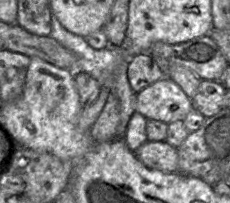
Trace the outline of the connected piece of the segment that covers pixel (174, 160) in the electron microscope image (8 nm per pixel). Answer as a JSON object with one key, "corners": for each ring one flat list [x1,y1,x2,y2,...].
{"corners":[[149,141,134,154,147,168,166,173,178,172,178,151,165,141]]}

